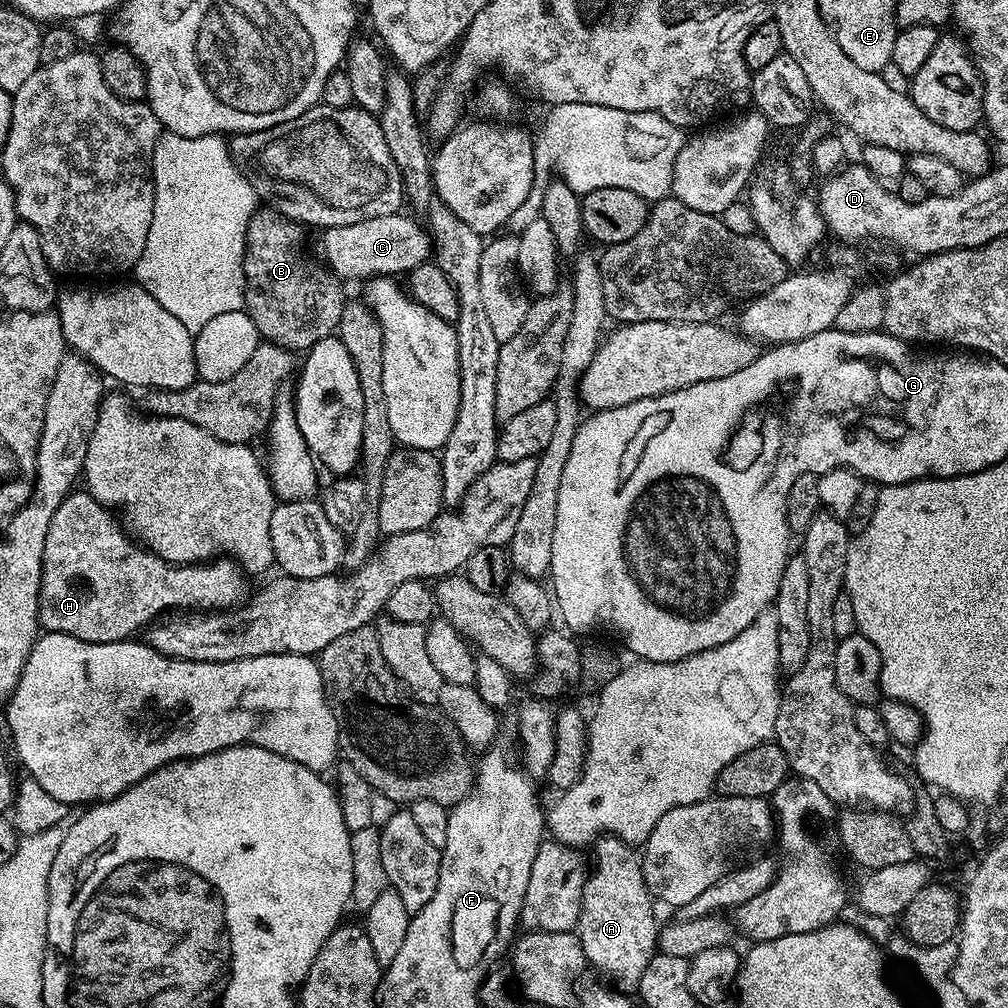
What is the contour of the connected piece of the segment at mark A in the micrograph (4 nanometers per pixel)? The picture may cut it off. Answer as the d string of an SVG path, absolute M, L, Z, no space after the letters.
M609 834L599 835L594 841L592 846L594 846L594 858L592 857L592 865L589 871L589 877L587 882L583 886L582 894L582 906L579 910L579 922L576 927L577 936L580 939L580 945L583 948L583 954L585 961L592 967L592 965L597 969L594 969L597 973L607 976L609 974L609 981L619 990L623 992L635 991L641 982L642 973L646 970L646 967L653 960L654 956L658 952L659 943L659 929L660 924L656 922L656 912L654 906L656 907L654 898L645 884L643 863L639 858L639 855L632 850L631 846L624 842L622 839L616 836L608 836Z

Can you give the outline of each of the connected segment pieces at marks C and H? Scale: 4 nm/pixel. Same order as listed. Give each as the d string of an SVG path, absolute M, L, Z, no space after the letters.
M403 211L394 214L386 214L382 218L366 218L366 222L354 222L348 226L338 226L337 228L323 229L320 240L320 252L323 263L345 282L351 280L367 281L374 276L386 276L391 274L407 274L414 271L418 265L425 263L433 255L434 240L426 231L425 225L415 220L417 217L404 216Z
M73 490L69 492L58 506L58 510L54 510L54 518L50 518L50 526L46 530L44 557L42 558L42 578L40 579L40 597L38 598L40 627L44 632L70 634L82 642L90 642L91 644L118 642L119 640L135 637L137 635L135 632L139 628L141 630L147 629L149 625L159 621L165 614L172 614L177 610L227 610L237 607L245 599L244 579L246 579L246 576L235 560L231 558L213 558L199 564L171 564L162 558L158 558L150 549L145 548L143 544L133 539L126 531L125 525L119 519L116 521L112 516L115 515L109 508L104 504L99 504L87 490L80 490L80 492L79 490Z

